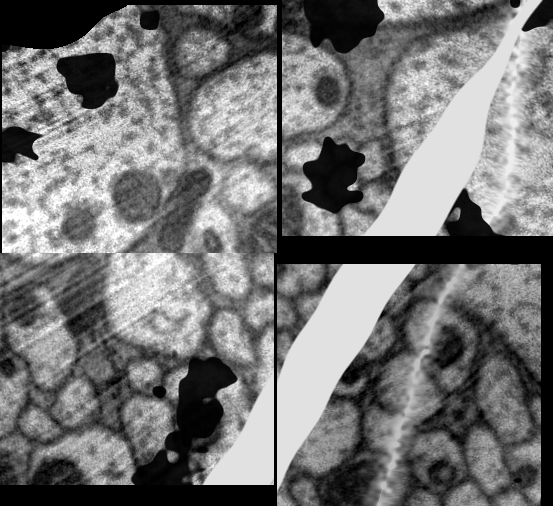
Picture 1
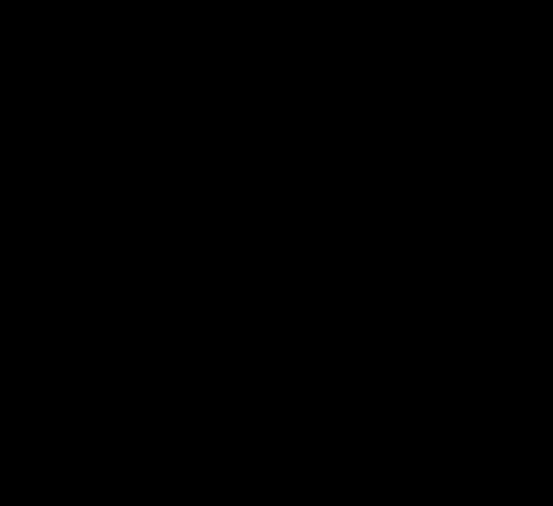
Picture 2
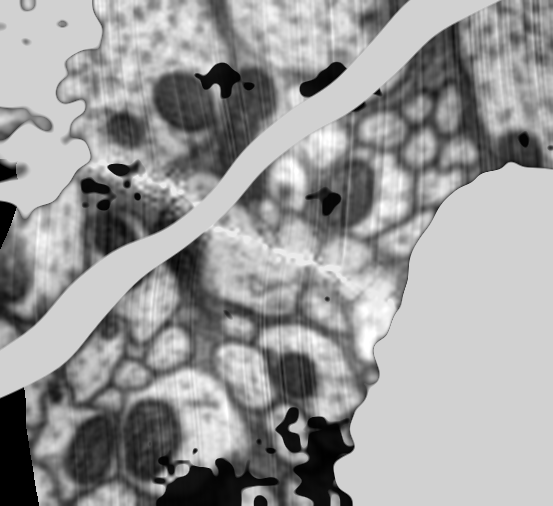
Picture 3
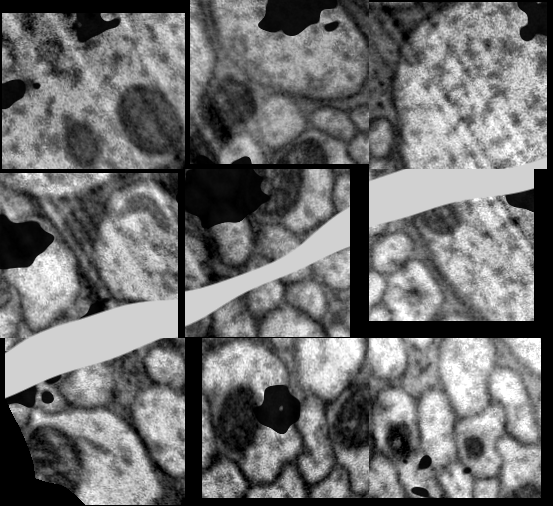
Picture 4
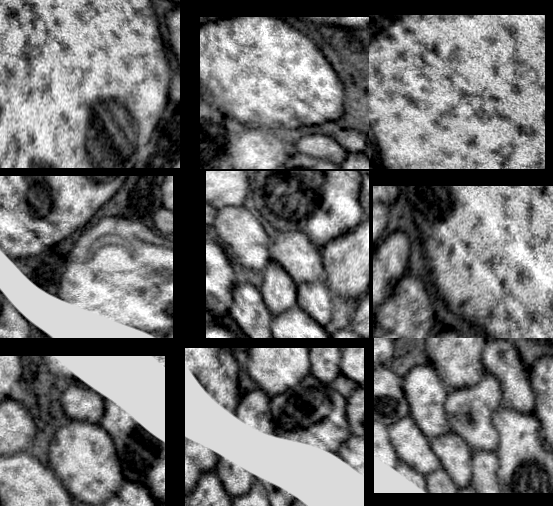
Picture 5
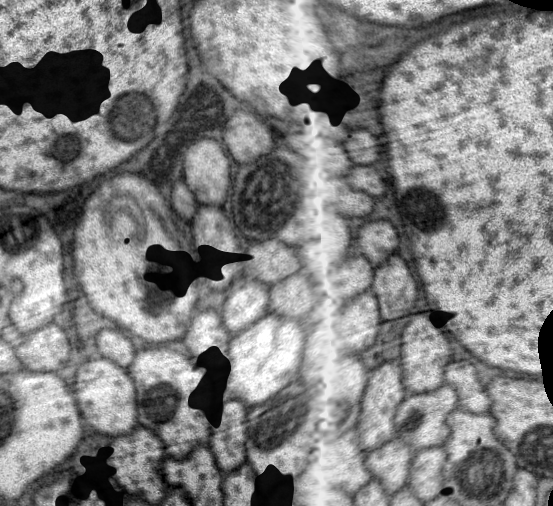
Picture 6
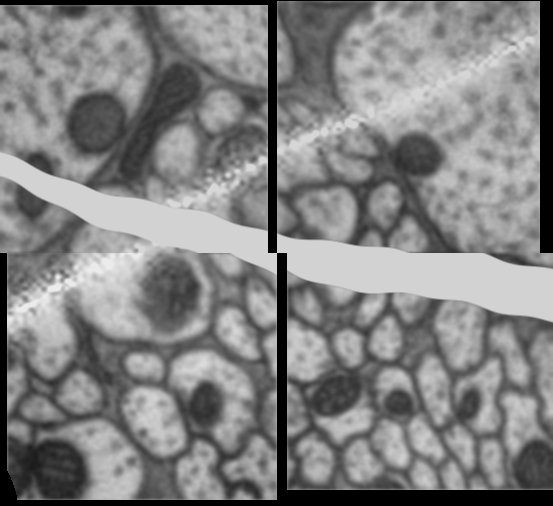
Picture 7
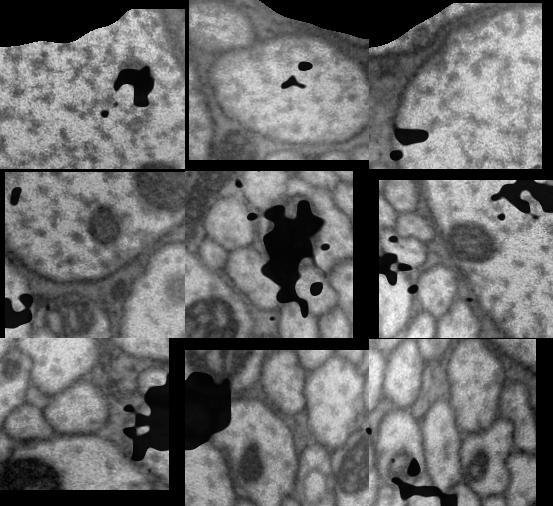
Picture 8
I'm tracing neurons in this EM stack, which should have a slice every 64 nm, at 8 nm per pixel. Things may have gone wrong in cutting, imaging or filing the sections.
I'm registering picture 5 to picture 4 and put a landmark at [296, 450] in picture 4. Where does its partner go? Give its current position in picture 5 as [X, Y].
[219, 462]

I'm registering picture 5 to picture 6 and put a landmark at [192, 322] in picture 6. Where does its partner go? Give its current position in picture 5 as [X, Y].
[233, 295]

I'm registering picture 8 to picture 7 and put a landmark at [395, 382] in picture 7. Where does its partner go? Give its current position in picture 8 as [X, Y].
[404, 438]

